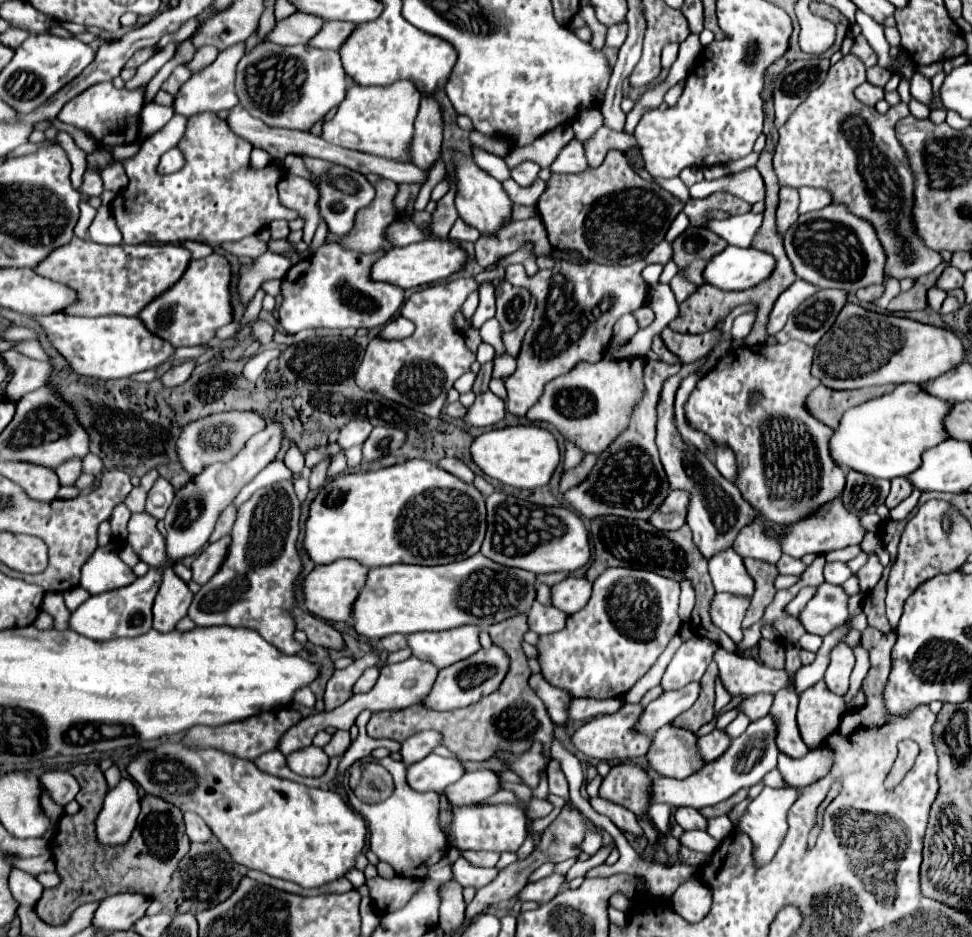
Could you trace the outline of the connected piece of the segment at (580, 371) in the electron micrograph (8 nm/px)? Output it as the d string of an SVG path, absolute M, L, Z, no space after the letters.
M600 360L596 364L580 362L568 374L548 382L540 400L528 410L532 422L548 422L562 436L572 440L584 452L602 454L626 428L630 416L644 396L642 382L644 360Z

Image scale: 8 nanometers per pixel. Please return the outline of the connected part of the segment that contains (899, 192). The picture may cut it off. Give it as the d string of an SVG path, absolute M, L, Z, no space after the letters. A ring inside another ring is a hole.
M846 54L832 64L822 86L810 92L778 130L780 140L774 152L774 170L780 186L824 188L832 194L834 202L844 202L852 214L872 222L888 256L886 272L892 278L920 278L922 274L930 274L942 258L938 252L924 248L912 224L914 176L894 132L896 122L908 116L910 110L900 102L886 114L878 114L874 106L866 106L854 96L856 86L864 82L866 66L854 54Z

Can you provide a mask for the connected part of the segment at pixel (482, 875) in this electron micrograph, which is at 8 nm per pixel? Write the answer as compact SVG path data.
M458 858L456 862L452 862L452 876L462 888L472 886L478 890L478 888L490 884L498 876L498 870L496 868L478 868L478 866L472 866L468 860Z

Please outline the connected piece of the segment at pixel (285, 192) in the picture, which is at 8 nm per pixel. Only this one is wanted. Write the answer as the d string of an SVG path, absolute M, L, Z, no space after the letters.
M284 174L278 184L278 194L280 194L280 202L286 208L296 210L298 216L305 221L302 240L310 245L320 222L319 210L316 208L318 190L300 176Z

